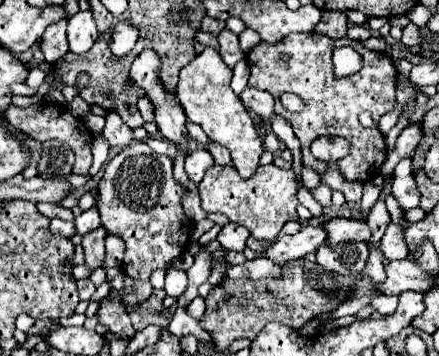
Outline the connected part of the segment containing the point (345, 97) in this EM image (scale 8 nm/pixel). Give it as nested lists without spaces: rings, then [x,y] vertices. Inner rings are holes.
[[[294,33],[286,35],[282,43],[268,45],[260,43],[254,47],[246,61],[250,65],[250,79],[248,87],[256,87],[262,91],[268,91],[276,99],[276,115],[282,115],[294,129],[294,135],[300,139],[302,145],[302,161],[304,165],[312,167],[316,173],[322,173],[328,163],[316,159],[310,153],[310,145],[318,137],[344,137],[350,143],[350,153],[342,159],[338,159],[338,169],[348,181],[372,181],[376,175],[380,175],[382,163],[386,159],[386,143],[384,135],[378,131],[378,121],[384,113],[390,113],[396,107],[396,67],[390,61],[386,53],[366,49],[360,41],[350,41],[348,37],[340,39],[340,43],[354,47],[362,55],[362,69],[350,77],[336,77],[334,75],[334,65],[332,65],[332,49],[336,47],[336,41],[310,33]],[[288,91],[306,103],[304,113],[290,113],[282,107],[280,95]],[[362,111],[370,111],[374,125],[372,127],[362,127],[358,121],[358,115]]]

